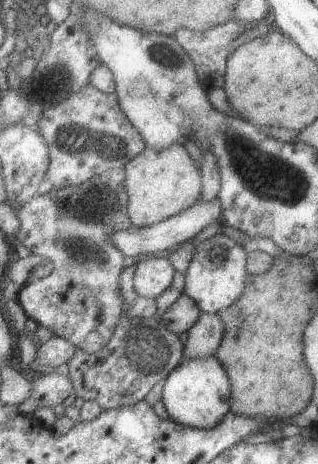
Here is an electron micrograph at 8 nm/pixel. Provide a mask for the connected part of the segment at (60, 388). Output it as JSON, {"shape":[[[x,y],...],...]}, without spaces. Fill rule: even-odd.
{"shape":[[[56,373],[44,375],[34,383],[35,393],[19,409],[23,414],[33,415],[36,409],[48,407],[54,409],[66,403],[70,395],[77,394],[75,382],[69,375]]]}

